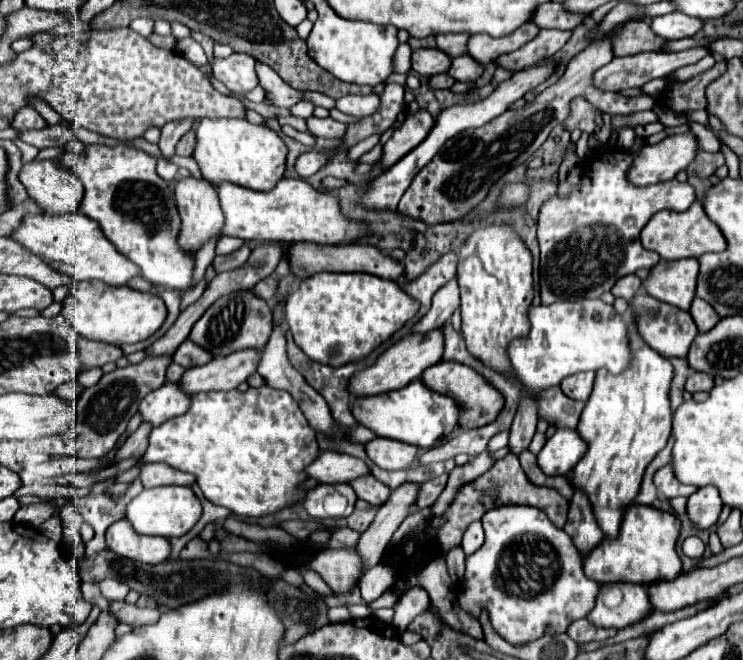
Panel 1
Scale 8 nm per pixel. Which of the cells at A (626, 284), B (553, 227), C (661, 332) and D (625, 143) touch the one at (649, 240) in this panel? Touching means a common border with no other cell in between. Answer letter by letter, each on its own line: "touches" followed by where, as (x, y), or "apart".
A: apart
B: touches (651, 217)
C: apart
D: apart

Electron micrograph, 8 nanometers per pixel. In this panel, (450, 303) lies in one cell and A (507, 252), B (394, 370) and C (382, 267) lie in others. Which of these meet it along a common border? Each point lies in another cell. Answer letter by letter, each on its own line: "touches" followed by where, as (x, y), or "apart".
A: touches (458, 292)
B: touches (425, 334)
C: apart

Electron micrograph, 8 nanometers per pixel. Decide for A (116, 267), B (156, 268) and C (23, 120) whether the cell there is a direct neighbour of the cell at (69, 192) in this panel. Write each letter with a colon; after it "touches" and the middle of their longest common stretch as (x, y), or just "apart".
A: touches (58, 213)
B: touches (82, 193)
C: apart

